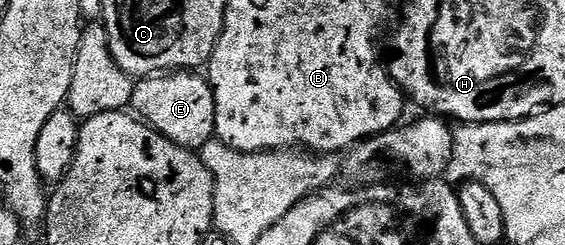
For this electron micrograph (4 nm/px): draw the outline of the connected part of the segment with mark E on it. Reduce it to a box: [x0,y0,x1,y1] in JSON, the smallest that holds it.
[131,71,216,152]

